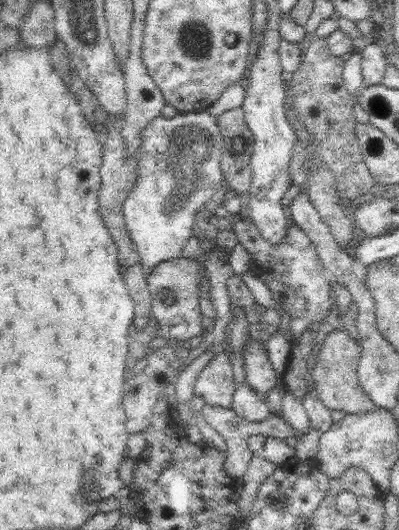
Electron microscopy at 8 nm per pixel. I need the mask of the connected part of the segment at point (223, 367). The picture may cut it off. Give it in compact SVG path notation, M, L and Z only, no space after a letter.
M217 353L197 375L195 397L205 401L205 405L233 409L233 391L237 377L233 377L233 365L229 353Z

